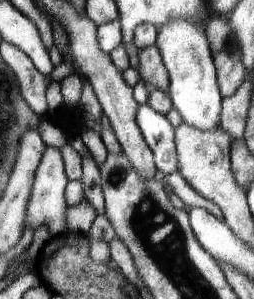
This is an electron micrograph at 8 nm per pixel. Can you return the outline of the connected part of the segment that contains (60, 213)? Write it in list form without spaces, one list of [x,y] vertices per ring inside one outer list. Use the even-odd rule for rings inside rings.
[[[45,146],[45,152],[41,156],[41,162],[39,162],[39,166],[35,170],[31,196],[29,196],[29,202],[27,202],[25,228],[36,230],[38,227],[45,225],[48,227],[51,237],[67,230],[65,212],[67,212],[68,207],[65,203],[64,193],[69,182],[65,174],[60,151],[57,148],[53,148],[53,146]]]

